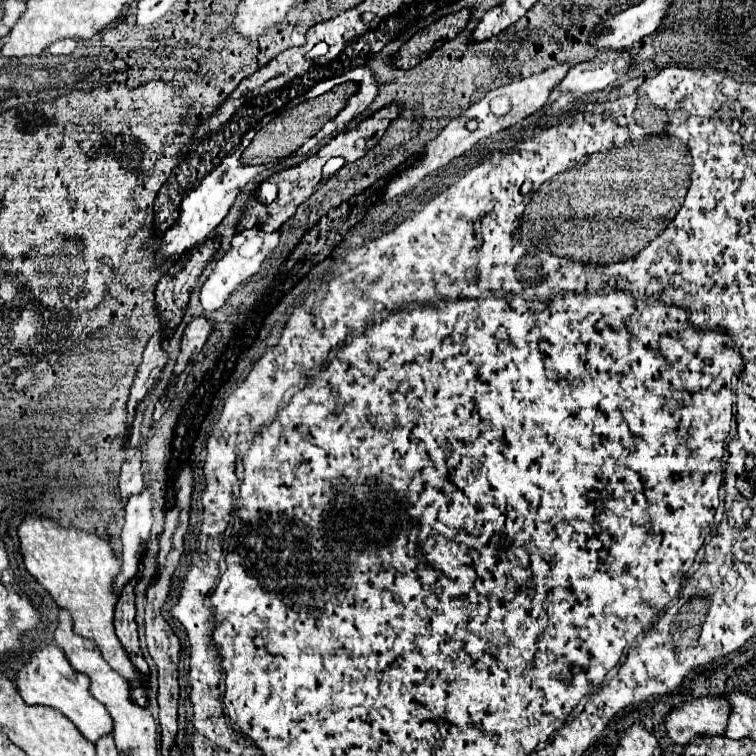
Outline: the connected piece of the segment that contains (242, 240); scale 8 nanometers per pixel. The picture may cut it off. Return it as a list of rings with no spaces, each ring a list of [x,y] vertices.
[[[257,226],[251,228],[251,230],[243,230],[241,234],[235,234],[233,240],[231,240],[229,252],[225,252],[221,258],[217,258],[213,272],[209,274],[209,278],[205,280],[205,284],[203,284],[203,288],[199,292],[199,300],[201,300],[203,310],[205,312],[213,312],[213,310],[221,308],[223,302],[229,298],[229,294],[235,290],[237,284],[241,284],[243,280],[247,280],[253,274],[257,274],[259,268],[261,268],[261,264],[265,262],[265,258],[279,244],[279,238],[281,238],[281,232],[267,234],[267,232],[259,230]]]

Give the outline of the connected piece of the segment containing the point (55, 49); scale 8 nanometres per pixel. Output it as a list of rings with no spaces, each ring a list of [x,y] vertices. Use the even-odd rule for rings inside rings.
[[[72,38],[59,40],[59,42],[49,46],[51,54],[71,54],[73,50],[79,50],[79,48],[76,46],[76,41]]]

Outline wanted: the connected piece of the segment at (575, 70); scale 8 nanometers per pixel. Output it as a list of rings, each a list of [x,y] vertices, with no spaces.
[[[605,50],[593,60],[575,64],[559,84],[559,90],[563,94],[575,94],[575,96],[603,90],[609,82],[629,72],[631,64],[633,58],[629,50]]]

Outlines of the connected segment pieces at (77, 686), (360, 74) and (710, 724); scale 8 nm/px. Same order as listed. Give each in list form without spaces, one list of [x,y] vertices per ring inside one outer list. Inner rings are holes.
[[[41,646],[29,654],[29,660],[17,670],[17,690],[25,700],[25,704],[51,706],[61,714],[65,714],[79,728],[79,732],[91,742],[109,734],[113,728],[113,720],[107,708],[99,700],[95,700],[89,692],[89,678],[85,674],[77,674],[71,668],[69,660],[65,658],[59,646]]]
[[[369,66],[355,68],[355,70],[351,70],[351,72],[343,74],[343,76],[337,76],[337,78],[339,78],[339,80],[335,80],[337,84],[355,82],[355,84],[357,84],[357,92],[355,92],[351,98],[347,98],[345,108],[331,120],[333,126],[323,126],[311,140],[305,142],[303,148],[299,148],[297,154],[307,154],[307,152],[309,152],[315,144],[319,144],[323,138],[327,138],[327,136],[331,136],[331,134],[343,130],[343,128],[347,126],[347,122],[349,122],[353,116],[361,114],[361,112],[373,102],[373,98],[377,96],[377,80],[373,78]]]
[[[693,698],[665,716],[667,736],[675,744],[689,744],[695,734],[723,734],[729,718],[729,704],[723,698]]]

